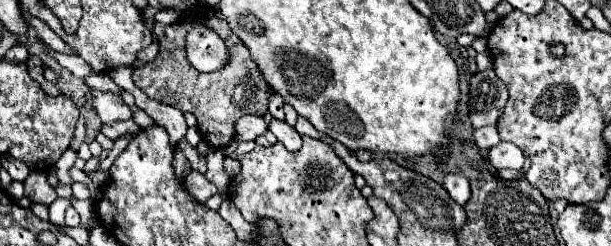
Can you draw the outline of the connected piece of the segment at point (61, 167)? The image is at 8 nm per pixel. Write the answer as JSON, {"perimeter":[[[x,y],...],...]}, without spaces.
{"perimeter":[[[68,149],[55,164],[56,175],[60,183],[72,185],[74,181],[70,177],[69,170],[77,159],[77,153]]]}

